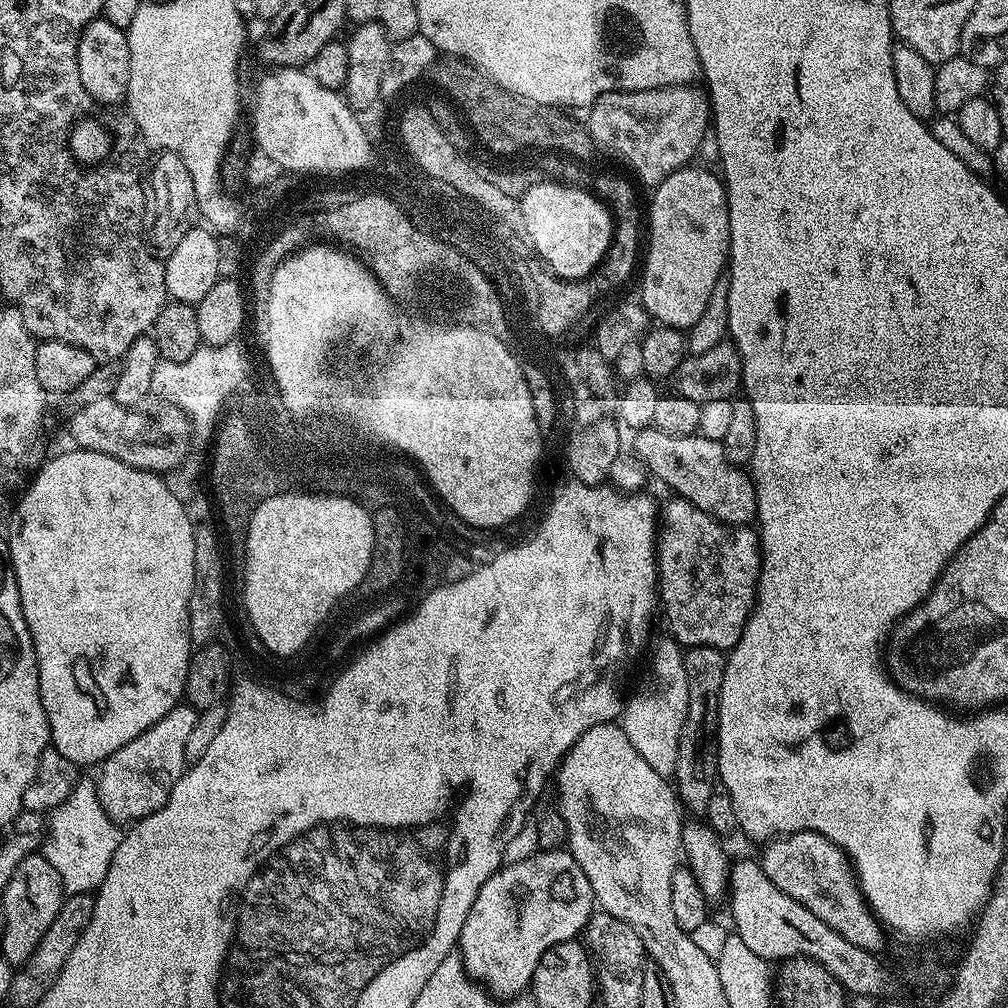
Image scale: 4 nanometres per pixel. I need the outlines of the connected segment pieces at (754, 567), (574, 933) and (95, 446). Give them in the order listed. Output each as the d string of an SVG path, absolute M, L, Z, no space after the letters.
M671 498L662 504L662 511L658 516L658 600L662 605L662 616L668 619L668 628L671 639L685 649L694 646L710 646L721 650L731 650L740 641L740 635L744 632L744 623L748 621L748 615L752 613L752 607L756 604L756 587L760 581L760 537L757 529L752 526L733 526L723 524L721 520L715 520L710 514L698 510L689 500Z
M541 850L522 862L504 864L490 878L486 878L482 890L478 890L478 898L474 898L474 906L470 906L470 914L466 914L466 922L462 922L458 955L463 960L464 968L468 971L471 980L475 980L477 984L483 986L491 995L497 998L515 998L529 991L534 970L538 966L542 954L546 954L548 948L560 944L563 940L577 939L583 933L584 927L586 927L589 918L592 916L595 904L596 899L590 890L590 878L586 878L582 866L578 866L578 862L573 858L571 852L567 850Z
M111 396L84 407L77 407L68 420L68 432L76 443L73 445L81 452L97 452L106 454L110 458L118 458L118 462L126 462L130 466L141 468L144 472L171 474L183 465L180 463L188 456L188 447L192 444L192 436L194 437L192 421L181 408L173 404L156 402L153 408L147 408L144 406L127 408Z

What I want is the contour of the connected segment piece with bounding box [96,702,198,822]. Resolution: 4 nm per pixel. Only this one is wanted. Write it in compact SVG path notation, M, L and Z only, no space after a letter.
M187 703L177 704L174 710L170 710L170 714L166 714L157 724L150 726L150 730L138 734L138 738L134 738L134 742L126 742L126 746L122 746L122 750L114 750L114 754L110 754L110 758L106 758L104 763L99 765L100 776L98 775L96 780L96 793L102 802L104 812L111 820L135 822L154 814L168 801L170 790L174 790L178 778L182 778L184 773L186 741L190 739L190 733L194 731L197 715L196 709Z

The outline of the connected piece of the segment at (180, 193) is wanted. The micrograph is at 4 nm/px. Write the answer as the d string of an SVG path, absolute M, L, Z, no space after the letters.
M160 152L157 157L143 181L144 231L147 247L151 248L155 255L166 258L197 223L198 209L194 181L190 179L190 170L186 170L182 158L178 158L178 154L173 152Z

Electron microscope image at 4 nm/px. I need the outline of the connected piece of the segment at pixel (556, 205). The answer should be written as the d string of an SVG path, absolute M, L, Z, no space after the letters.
M534 186L532 192L526 194L524 225L526 232L531 235L527 238L531 251L540 255L544 262L543 267L562 280L582 280L590 275L612 241L612 214L601 206L596 200L588 200L588 195L581 192L571 192L570 186Z

